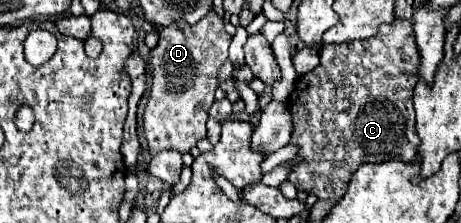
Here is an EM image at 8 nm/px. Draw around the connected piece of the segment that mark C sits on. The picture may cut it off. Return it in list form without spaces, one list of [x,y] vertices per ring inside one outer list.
[[[406,19],[382,25],[376,37],[364,41],[324,45],[318,67],[298,77],[290,93],[290,143],[298,147],[302,161],[294,163],[286,181],[298,191],[336,203],[358,165],[390,159],[410,163],[420,143],[418,135],[414,135],[416,119],[412,105],[416,73],[418,49],[412,23]]]

